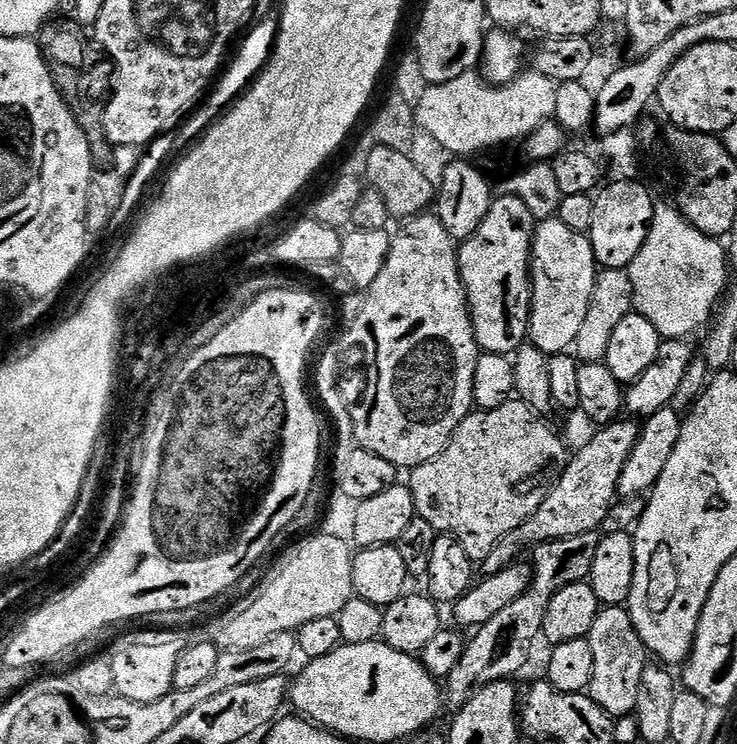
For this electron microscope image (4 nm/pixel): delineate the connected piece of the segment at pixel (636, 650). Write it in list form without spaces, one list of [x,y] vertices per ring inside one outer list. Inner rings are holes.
[[[601,607],[586,639],[590,650],[594,650],[594,674],[587,686],[592,700],[598,702],[598,706],[602,706],[602,710],[606,710],[614,718],[631,717],[636,710],[642,674],[650,664],[650,653],[644,647],[627,607]]]

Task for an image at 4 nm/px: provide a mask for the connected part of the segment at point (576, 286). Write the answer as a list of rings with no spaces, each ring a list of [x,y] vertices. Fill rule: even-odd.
[[[558,218],[541,219],[537,223],[536,234],[532,238],[532,313],[528,327],[531,347],[551,358],[567,353],[575,345],[578,330],[586,318],[586,310],[590,310],[597,271],[592,243],[585,233],[570,230],[570,226]]]

